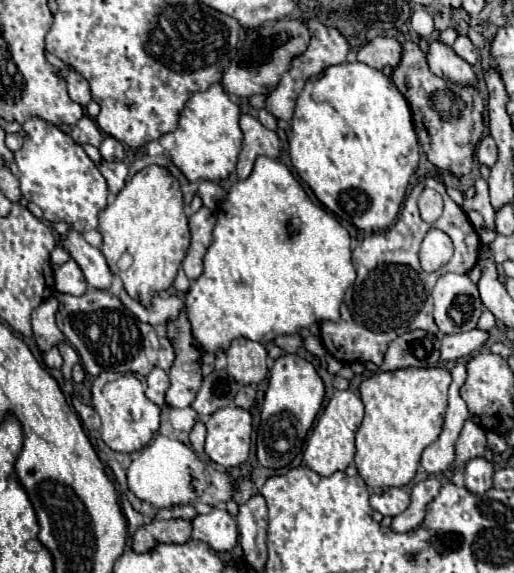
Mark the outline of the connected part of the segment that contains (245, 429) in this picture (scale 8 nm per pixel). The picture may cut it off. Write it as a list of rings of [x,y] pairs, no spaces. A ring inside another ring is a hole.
[[[237,406],[221,408],[207,422],[205,454],[223,468],[237,468],[249,458],[251,414]]]

